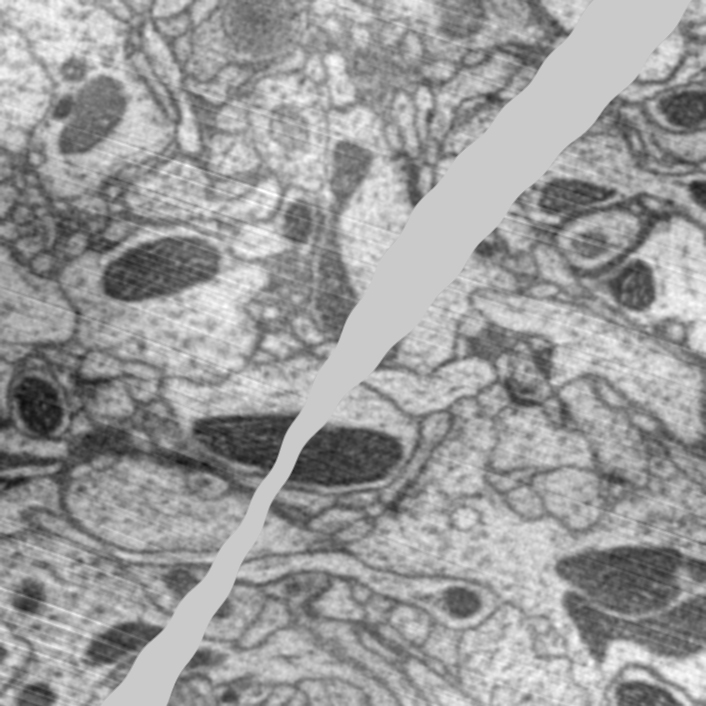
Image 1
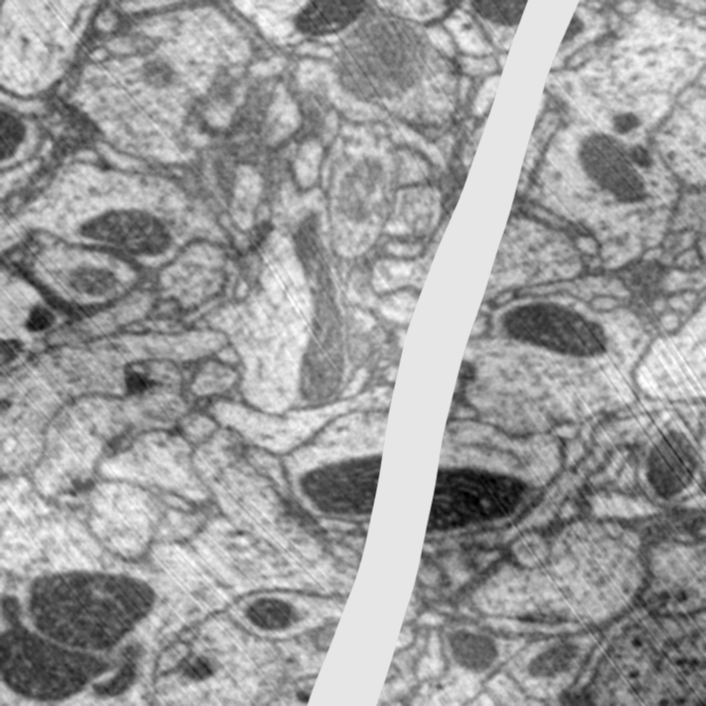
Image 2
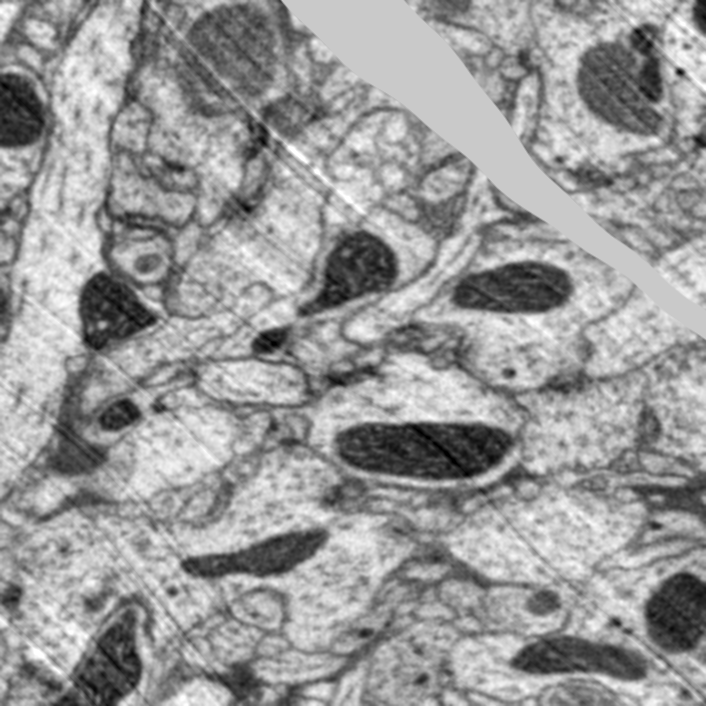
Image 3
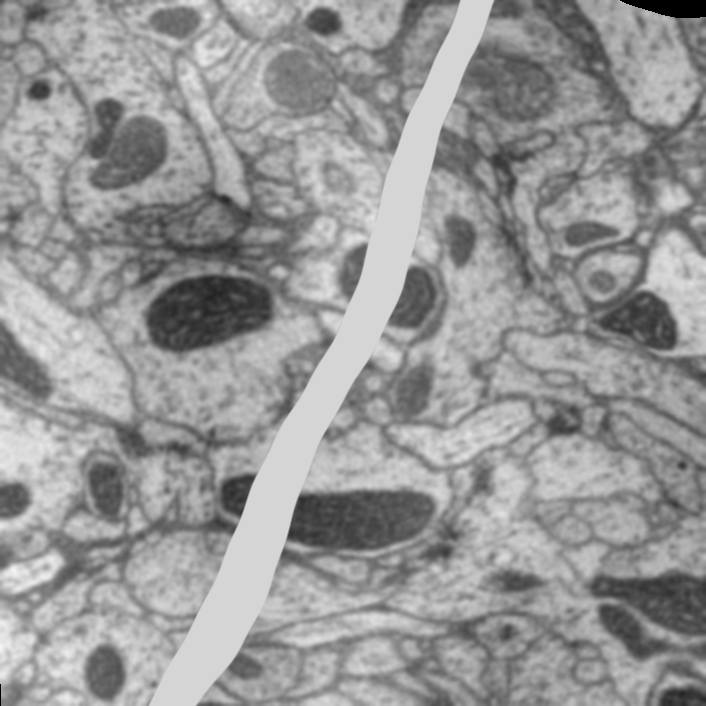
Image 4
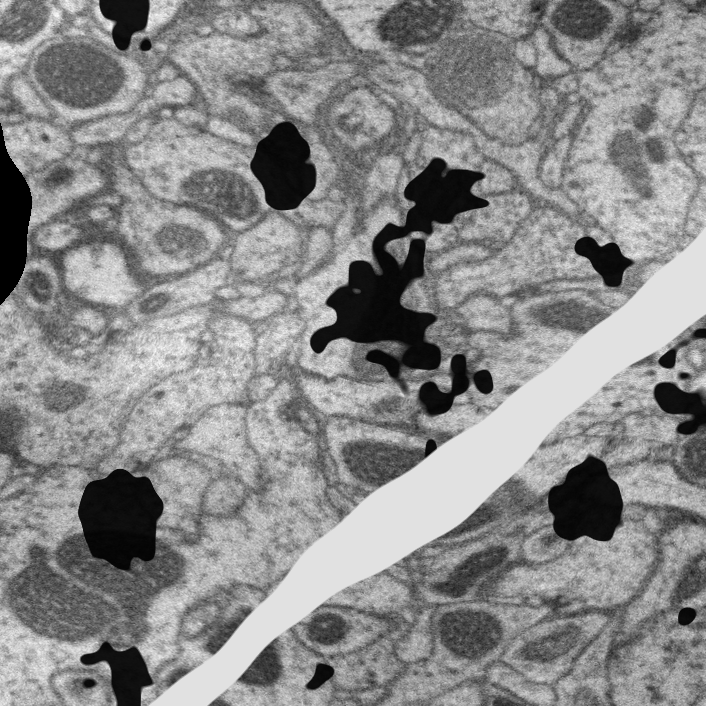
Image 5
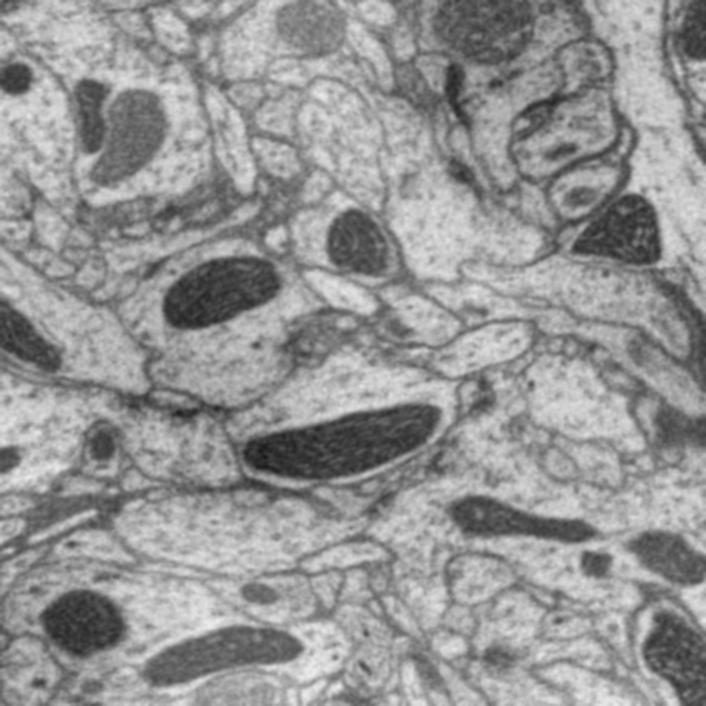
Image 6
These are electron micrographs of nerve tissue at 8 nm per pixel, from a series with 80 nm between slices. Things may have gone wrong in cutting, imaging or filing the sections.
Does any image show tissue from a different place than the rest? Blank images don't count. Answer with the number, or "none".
none

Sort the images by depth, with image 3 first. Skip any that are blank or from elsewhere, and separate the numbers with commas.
3, 6, 4, 1, 2, 5

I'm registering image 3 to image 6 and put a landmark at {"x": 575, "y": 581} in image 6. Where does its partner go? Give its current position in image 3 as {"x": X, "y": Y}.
{"x": 186, "y": 612}

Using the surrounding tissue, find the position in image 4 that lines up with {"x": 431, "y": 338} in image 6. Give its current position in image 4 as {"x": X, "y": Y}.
{"x": 437, "y": 416}

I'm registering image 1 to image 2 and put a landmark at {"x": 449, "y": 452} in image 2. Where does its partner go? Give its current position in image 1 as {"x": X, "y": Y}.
{"x": 280, "y": 403}

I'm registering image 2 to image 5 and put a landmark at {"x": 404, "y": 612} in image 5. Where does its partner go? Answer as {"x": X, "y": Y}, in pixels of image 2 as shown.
{"x": 408, "y": 626}

